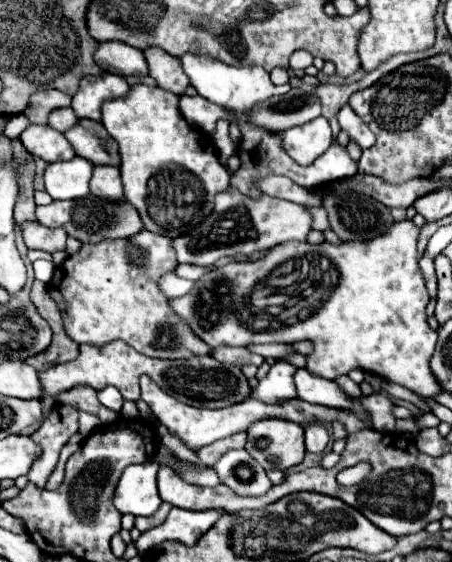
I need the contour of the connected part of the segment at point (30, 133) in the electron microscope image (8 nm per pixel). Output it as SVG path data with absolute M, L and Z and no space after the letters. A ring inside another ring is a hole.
M28 125L22 131L22 143L30 155L44 159L46 163L72 159L76 153L64 133L54 131L48 125Z

